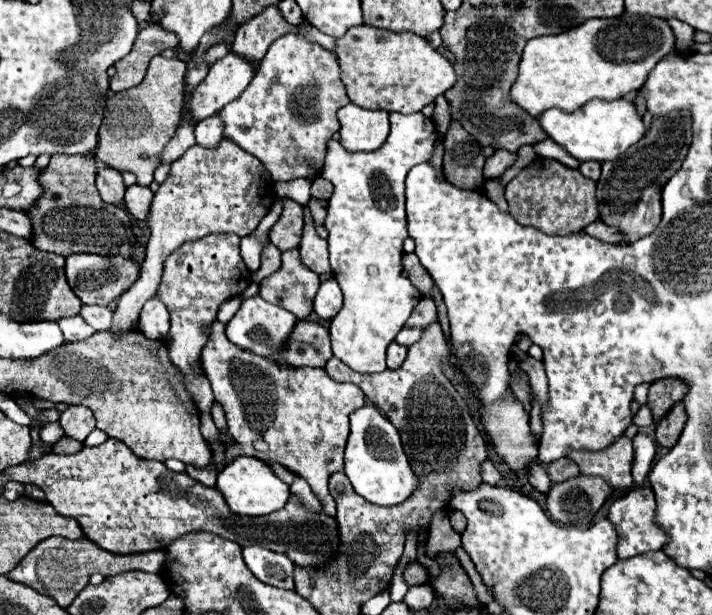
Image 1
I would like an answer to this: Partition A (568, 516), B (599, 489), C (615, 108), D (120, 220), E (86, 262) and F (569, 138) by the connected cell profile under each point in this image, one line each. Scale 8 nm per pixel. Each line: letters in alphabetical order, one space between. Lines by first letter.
A B
C F
D
E

